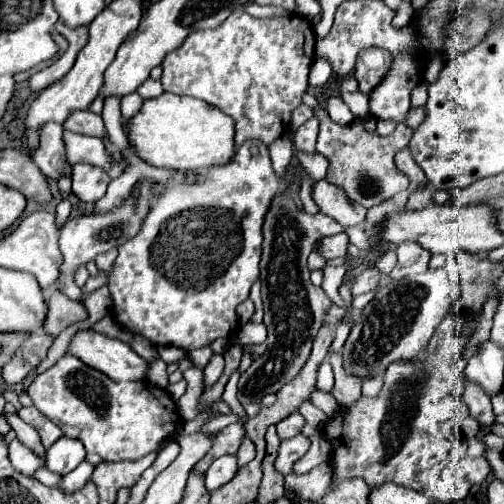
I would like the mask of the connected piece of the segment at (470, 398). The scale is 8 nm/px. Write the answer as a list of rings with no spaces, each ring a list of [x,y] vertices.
[[[467,381],[465,389],[463,389],[463,397],[469,405],[471,417],[475,417],[481,423],[481,427],[491,427],[495,423],[491,397],[479,385],[473,385],[471,381]]]

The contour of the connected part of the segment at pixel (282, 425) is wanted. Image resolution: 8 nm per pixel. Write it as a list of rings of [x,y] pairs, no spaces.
[[[291,413],[289,417],[285,417],[283,421],[279,421],[279,423],[275,425],[275,427],[277,427],[277,435],[279,435],[281,439],[291,439],[291,437],[295,437],[295,435],[301,433],[303,423],[305,423],[305,419],[303,419],[301,413]]]

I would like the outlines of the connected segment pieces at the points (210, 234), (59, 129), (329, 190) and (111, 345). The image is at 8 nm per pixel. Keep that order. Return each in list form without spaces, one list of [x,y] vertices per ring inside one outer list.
[[[249,139],[245,141],[235,157],[231,159],[231,163],[223,165],[223,167],[213,167],[207,171],[207,175],[203,179],[199,179],[197,183],[187,183],[187,185],[173,185],[169,187],[163,195],[157,197],[157,201],[151,201],[149,213],[143,219],[143,225],[139,229],[139,233],[131,239],[127,239],[121,247],[119,247],[119,255],[113,263],[113,269],[109,273],[109,291],[111,291],[111,299],[113,299],[113,309],[111,315],[115,317],[115,321],[119,321],[123,327],[127,327],[133,333],[143,335],[147,341],[151,341],[153,345],[173,345],[185,351],[193,351],[199,347],[207,347],[211,345],[215,339],[229,339],[233,335],[233,331],[237,329],[239,321],[237,321],[237,305],[243,303],[249,297],[249,289],[255,283],[255,279],[259,277],[259,259],[261,259],[261,241],[263,241],[263,219],[265,213],[269,211],[271,199],[275,197],[275,193],[279,191],[281,181],[277,179],[277,175],[273,173],[271,167],[271,159],[269,159],[269,149],[265,147],[263,141],[259,139]]]
[[[57,123],[45,125],[45,129],[41,131],[39,147],[35,149],[35,153],[31,157],[35,161],[35,165],[41,169],[41,173],[55,181],[63,175],[71,177],[71,165],[65,157],[63,131],[65,131],[63,125],[57,125]]]
[[[317,181],[313,187],[313,199],[319,205],[321,213],[333,217],[341,227],[355,227],[365,221],[367,209],[357,205],[355,201],[349,201],[341,189],[335,185],[323,181]]]
[[[89,329],[79,331],[69,343],[69,353],[115,383],[147,379],[149,363],[119,339],[111,339]]]

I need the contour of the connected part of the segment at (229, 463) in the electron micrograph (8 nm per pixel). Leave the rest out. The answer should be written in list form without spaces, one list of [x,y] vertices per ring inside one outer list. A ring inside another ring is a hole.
[[[235,455],[219,457],[217,461],[211,463],[211,467],[205,473],[205,487],[207,487],[207,491],[215,491],[221,485],[229,483],[235,477],[237,471],[239,471],[239,465],[237,465],[237,457]]]

